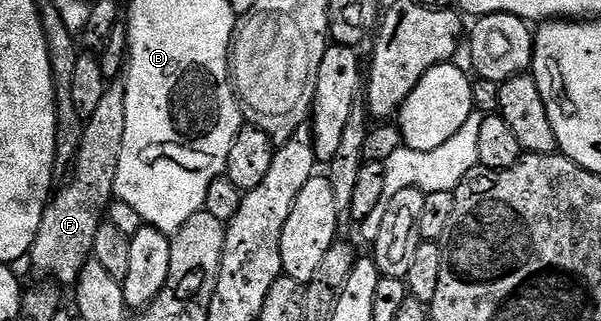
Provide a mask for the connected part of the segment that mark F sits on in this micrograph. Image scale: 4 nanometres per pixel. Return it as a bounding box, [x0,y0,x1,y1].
[28,81,126,284]

